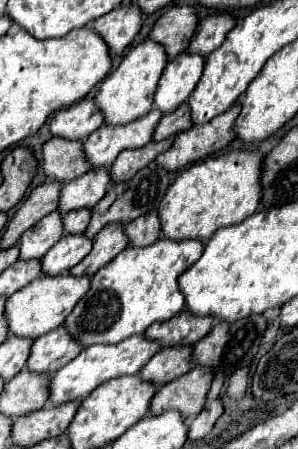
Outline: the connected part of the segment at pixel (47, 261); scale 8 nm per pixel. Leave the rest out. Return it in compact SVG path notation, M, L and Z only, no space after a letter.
M63 235L41 259L41 271L45 275L67 273L91 251L91 245L93 241L83 235Z

